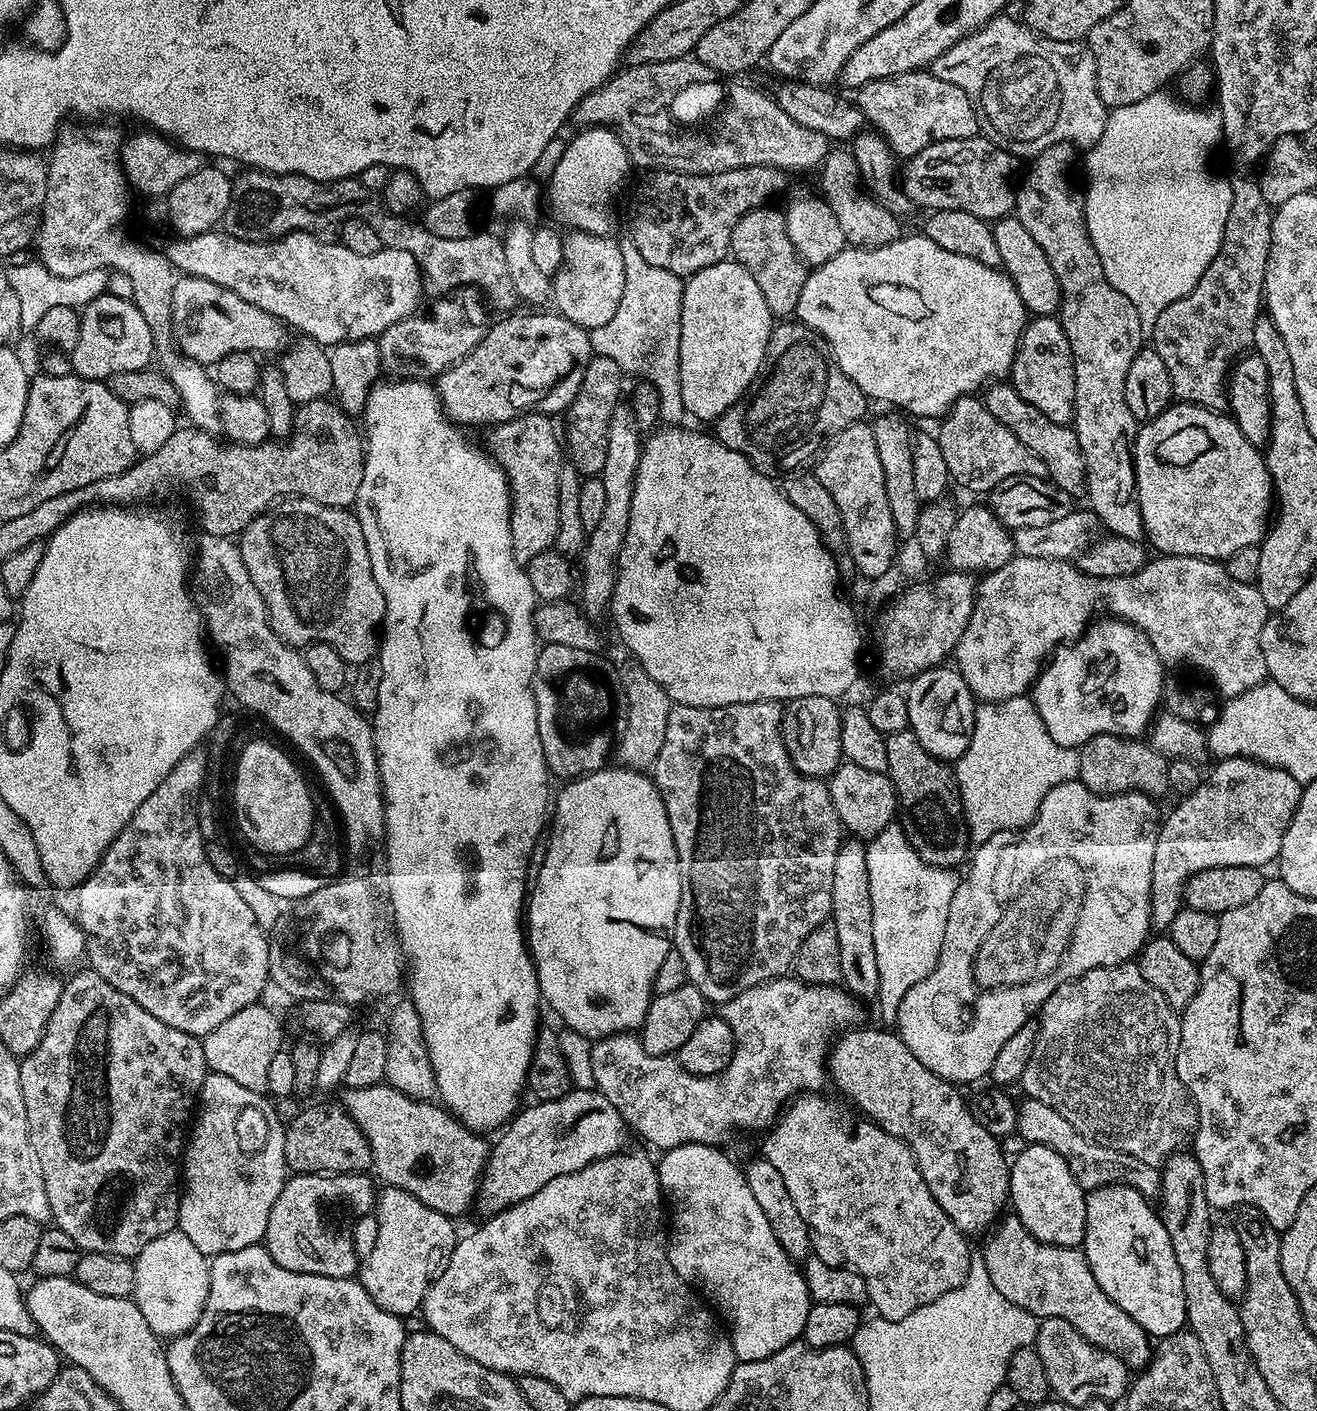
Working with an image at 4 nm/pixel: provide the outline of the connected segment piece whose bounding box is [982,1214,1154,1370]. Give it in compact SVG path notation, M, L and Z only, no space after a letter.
M1015 1214L1005 1215L991 1229L988 1238L982 1249L982 1255L990 1279L994 1281L994 1290L998 1290L998 1294L1003 1294L1009 1302L1014 1302L1014 1306L1022 1306L1022 1310L1032 1312L1038 1318L1060 1316L1066 1322L1070 1322L1070 1326L1074 1326L1074 1330L1078 1330L1078 1334L1085 1336L1094 1346L1114 1354L1114 1358L1121 1360L1129 1370L1143 1370L1148 1367L1154 1351L1154 1344L1148 1331L1138 1326L1138 1322L1134 1322L1134 1318L1130 1318L1130 1314L1119 1308L1104 1293L1102 1286L1098 1286L1080 1248L1059 1248L1038 1242L1038 1238L1034 1238L1030 1230L1022 1226L1022 1222Z

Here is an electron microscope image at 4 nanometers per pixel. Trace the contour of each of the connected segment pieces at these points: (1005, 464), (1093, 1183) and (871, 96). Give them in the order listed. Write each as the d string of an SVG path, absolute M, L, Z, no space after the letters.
M965 394L960 400L955 400L939 424L938 439L949 477L972 492L987 494L994 485L1011 476L1047 477L1042 458L1026 450L1026 446L1022 446L1022 442L1018 442L1018 438L1014 438L1014 434L1010 434L1010 430L1006 430L1006 426L1002 426L1002 422L984 408L983 399L975 395Z
M1031 1098L1021 1099L1016 1113L1016 1132L1025 1139L1026 1144L1041 1144L1054 1150L1054 1154L1058 1154L1058 1158L1062 1158L1062 1162L1070 1166L1070 1174L1074 1174L1074 1178L1086 1190L1101 1188L1107 1184L1122 1184L1141 1192L1143 1196L1159 1197L1160 1168L1157 1165L1147 1164L1118 1150L1110 1150L1110 1146L1102 1146L1078 1134L1078 1130L1074 1130L1074 1126L1070 1126L1070 1122L1066 1122L1066 1118L1062 1118L1062 1114L1054 1110L1054 1106L1046 1106L1046 1102Z
M928 70L875 80L859 89L858 96L858 107L865 121L876 127L873 129L900 158L911 158L938 140L965 140L982 128L972 99L958 90L958 86L942 82L942 78Z

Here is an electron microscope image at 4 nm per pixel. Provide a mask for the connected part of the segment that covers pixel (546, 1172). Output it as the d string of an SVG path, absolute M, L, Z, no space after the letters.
M573 1087L562 1098L532 1102L529 1108L521 1107L499 1136L500 1141L491 1145L488 1160L484 1163L484 1173L480 1176L480 1187L474 1201L475 1207L480 1207L484 1214L495 1214L505 1208L513 1208L515 1204L538 1194L538 1190L542 1190L546 1182L554 1182L554 1178L562 1178L562 1174L574 1174L574 1170L582 1170L590 1166L590 1162L615 1156L625 1147L624 1139L630 1136L630 1129L622 1114L614 1110L614 1102L610 1102L610 1098L603 1096L595 1087Z

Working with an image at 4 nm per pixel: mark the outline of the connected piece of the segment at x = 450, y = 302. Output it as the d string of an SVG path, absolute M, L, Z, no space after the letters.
M471 286L433 299L431 304L432 316L406 316L380 333L380 367L389 377L435 378L468 354L490 327L485 297Z

